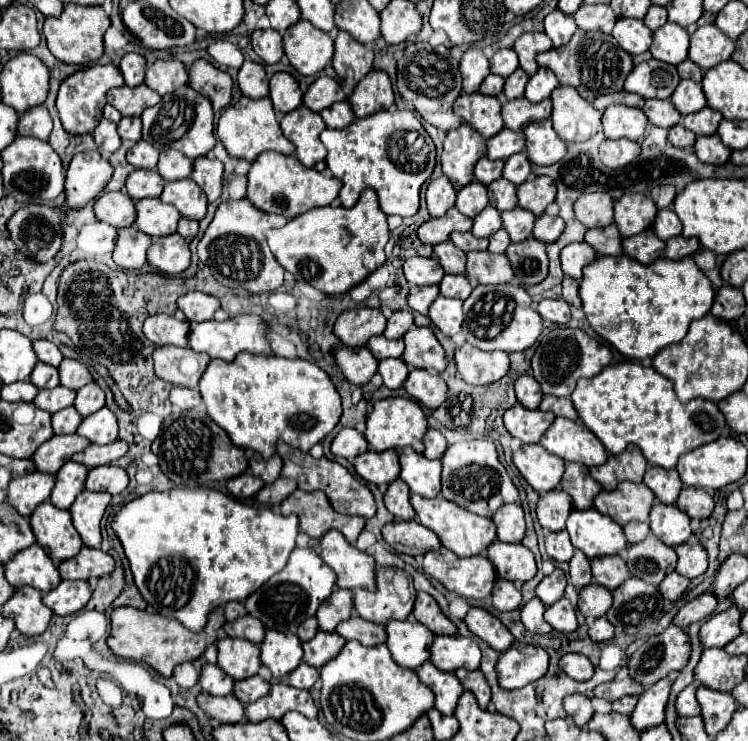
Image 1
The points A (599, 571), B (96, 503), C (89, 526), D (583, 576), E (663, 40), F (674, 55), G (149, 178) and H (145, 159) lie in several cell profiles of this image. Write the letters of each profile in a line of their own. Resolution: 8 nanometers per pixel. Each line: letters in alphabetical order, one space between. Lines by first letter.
A
B C
D
E F
G
H

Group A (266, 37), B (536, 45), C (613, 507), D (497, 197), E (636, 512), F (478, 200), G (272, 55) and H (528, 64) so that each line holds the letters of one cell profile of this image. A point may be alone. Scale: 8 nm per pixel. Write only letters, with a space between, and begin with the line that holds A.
A G
B H
C E
D
F

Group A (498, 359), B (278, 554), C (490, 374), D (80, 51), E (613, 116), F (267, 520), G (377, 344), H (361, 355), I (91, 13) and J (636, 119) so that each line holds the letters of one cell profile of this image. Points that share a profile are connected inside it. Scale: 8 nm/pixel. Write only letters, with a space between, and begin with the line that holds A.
A C
B F
D I
E J
G
H

